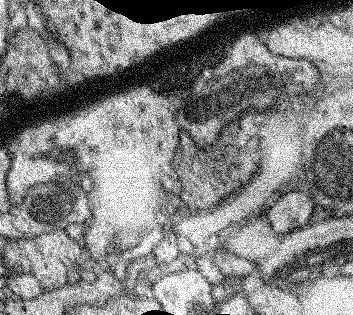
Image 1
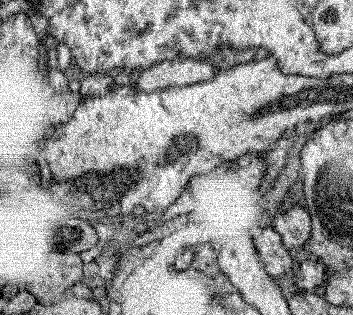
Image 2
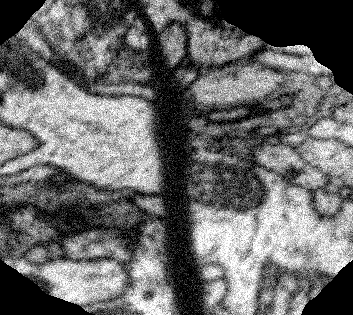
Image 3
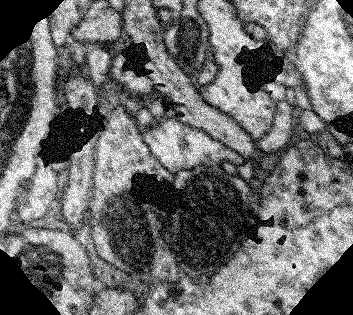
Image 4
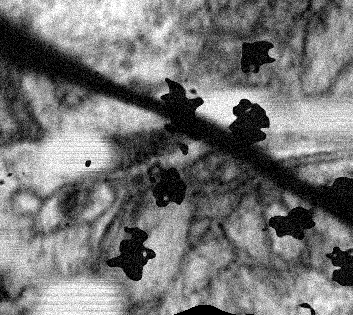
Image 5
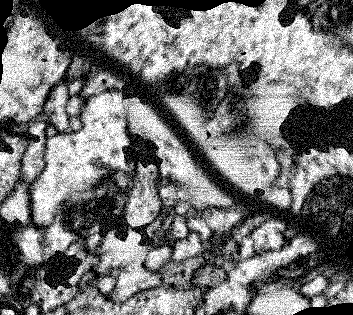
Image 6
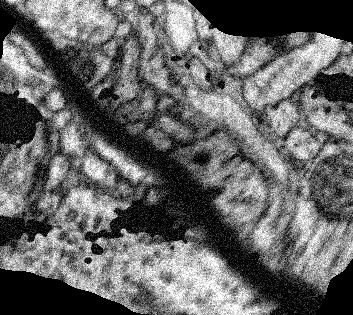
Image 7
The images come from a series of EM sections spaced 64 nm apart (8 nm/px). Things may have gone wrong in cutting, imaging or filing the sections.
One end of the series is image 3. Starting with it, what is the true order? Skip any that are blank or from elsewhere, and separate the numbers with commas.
3, 5, 2, 7, 1, 6, 4

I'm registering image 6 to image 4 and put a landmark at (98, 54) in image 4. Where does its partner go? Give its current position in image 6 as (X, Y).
(170, 258)

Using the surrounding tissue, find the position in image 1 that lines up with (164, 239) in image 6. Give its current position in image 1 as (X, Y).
(137, 241)

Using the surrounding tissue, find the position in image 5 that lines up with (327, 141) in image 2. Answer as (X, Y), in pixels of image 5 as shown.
(312, 172)

